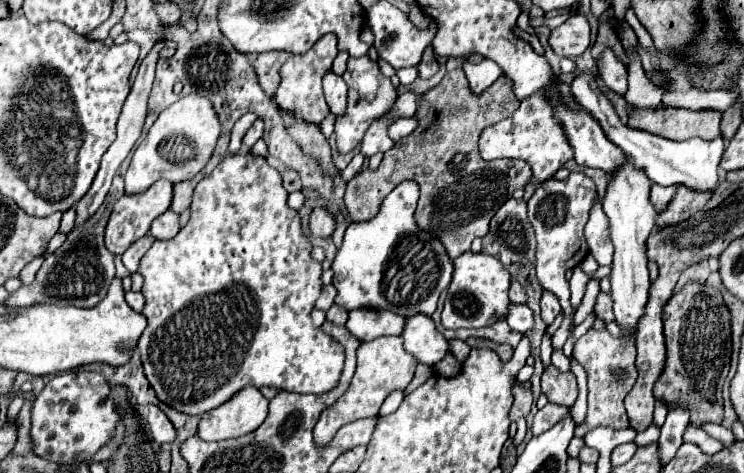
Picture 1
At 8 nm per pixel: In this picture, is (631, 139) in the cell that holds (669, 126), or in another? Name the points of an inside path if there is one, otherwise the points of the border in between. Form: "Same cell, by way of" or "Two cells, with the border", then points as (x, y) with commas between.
Two cells, with the border (626, 125), (676, 141), (685, 141), (693, 138), (702, 138), (709, 141), (721, 135)

